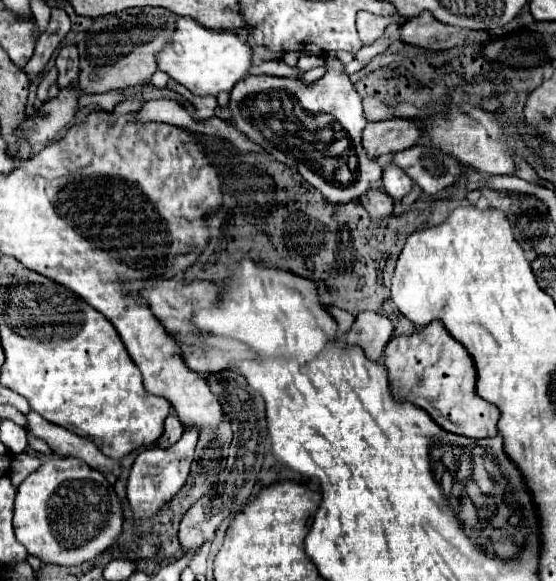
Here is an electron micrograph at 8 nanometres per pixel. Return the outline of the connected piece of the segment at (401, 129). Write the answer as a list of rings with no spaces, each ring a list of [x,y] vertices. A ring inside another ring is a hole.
[[[386,119],[368,123],[362,131],[362,147],[370,159],[412,147],[420,139],[420,127],[408,119]]]

